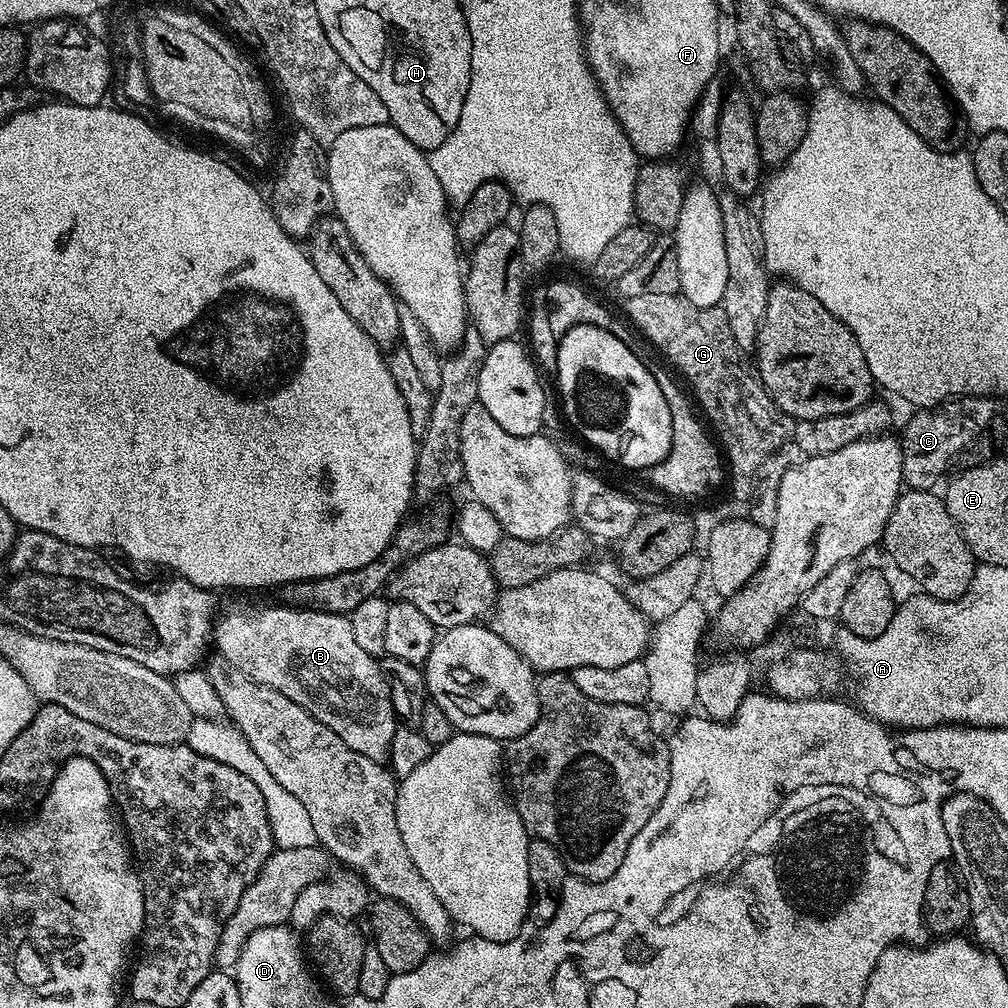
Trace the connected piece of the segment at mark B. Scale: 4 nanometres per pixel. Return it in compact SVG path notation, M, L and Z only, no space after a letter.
M279 603L268 604L265 608L255 608L248 604L245 608L230 609L224 617L221 615L214 624L214 648L228 659L226 664L229 669L248 676L262 686L278 690L278 694L286 694L290 702L298 702L298 706L318 718L318 722L334 730L334 734L338 734L338 738L342 738L350 750L358 750L358 754L366 754L366 758L371 760L387 761L398 721L390 702L390 690L384 681L380 660L366 654L366 650L354 642L354 630L347 615Z

